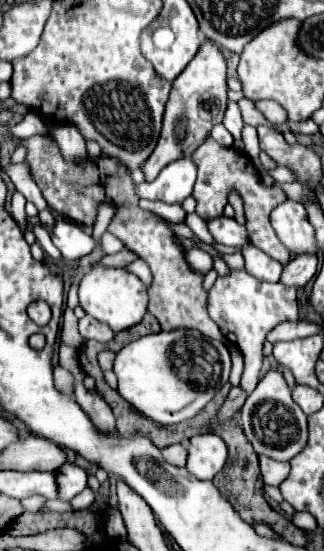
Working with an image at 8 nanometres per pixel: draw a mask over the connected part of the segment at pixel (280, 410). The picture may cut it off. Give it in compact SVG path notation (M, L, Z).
M270 369L256 385L252 395L244 401L244 407L240 411L240 425L248 441L252 443L254 451L258 455L272 457L276 461L290 461L294 455L298 455L308 441L308 421L304 411L294 403L292 391L286 385L280 371Z

